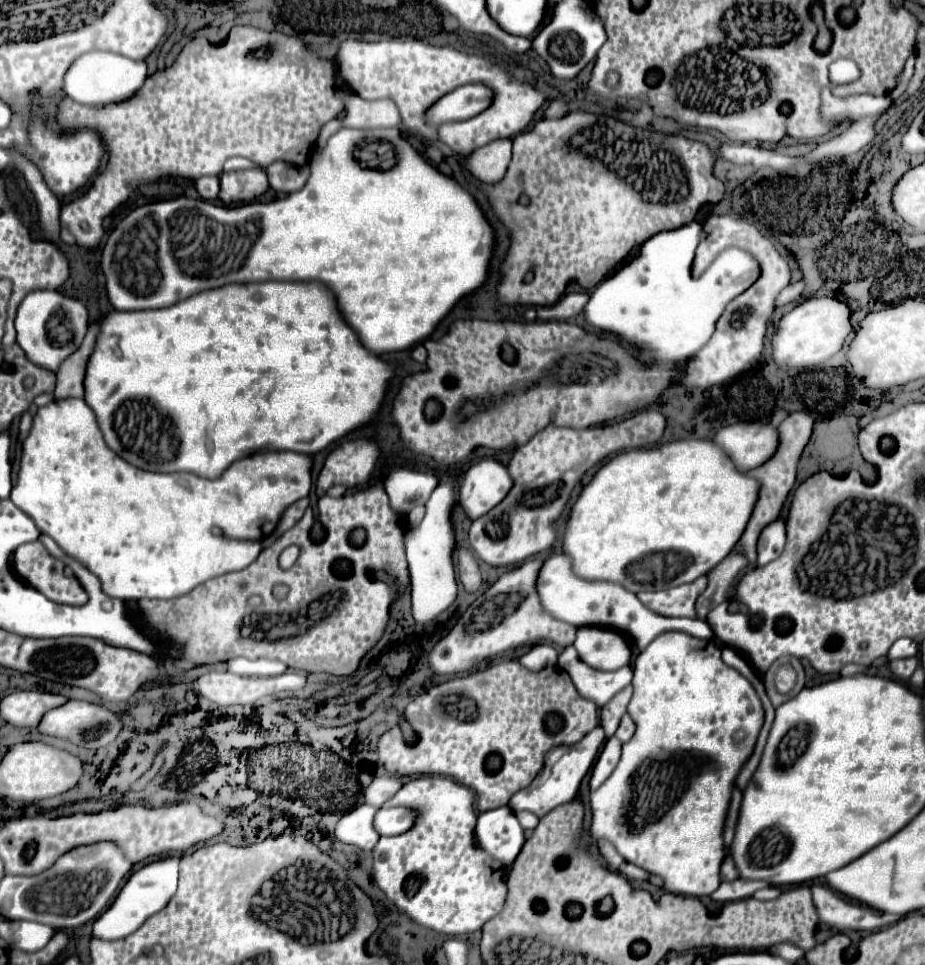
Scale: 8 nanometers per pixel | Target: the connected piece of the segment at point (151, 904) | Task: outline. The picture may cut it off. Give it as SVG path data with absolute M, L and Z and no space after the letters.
M164 858L158 862L152 862L144 868L140 868L138 872L134 872L128 882L124 884L124 888L120 890L120 896L116 896L112 908L108 908L96 922L92 928L92 936L100 938L100 940L120 940L130 936L132 932L136 932L150 916L154 916L156 912L160 912L170 898L176 892L176 884L178 884L178 858Z

